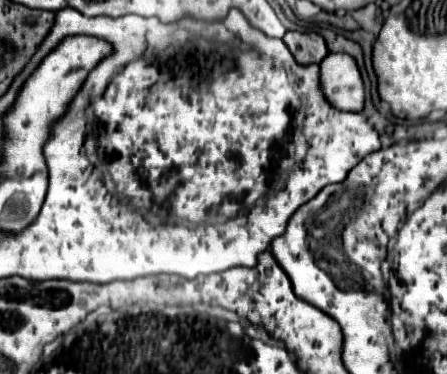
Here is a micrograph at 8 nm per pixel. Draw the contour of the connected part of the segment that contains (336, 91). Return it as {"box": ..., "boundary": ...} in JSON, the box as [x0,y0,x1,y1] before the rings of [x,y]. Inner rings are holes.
{"box":[321,52,365,112],"boundary":[[[331,52],[321,64],[321,88],[337,110],[363,112],[365,84],[357,62],[345,52]]]}

